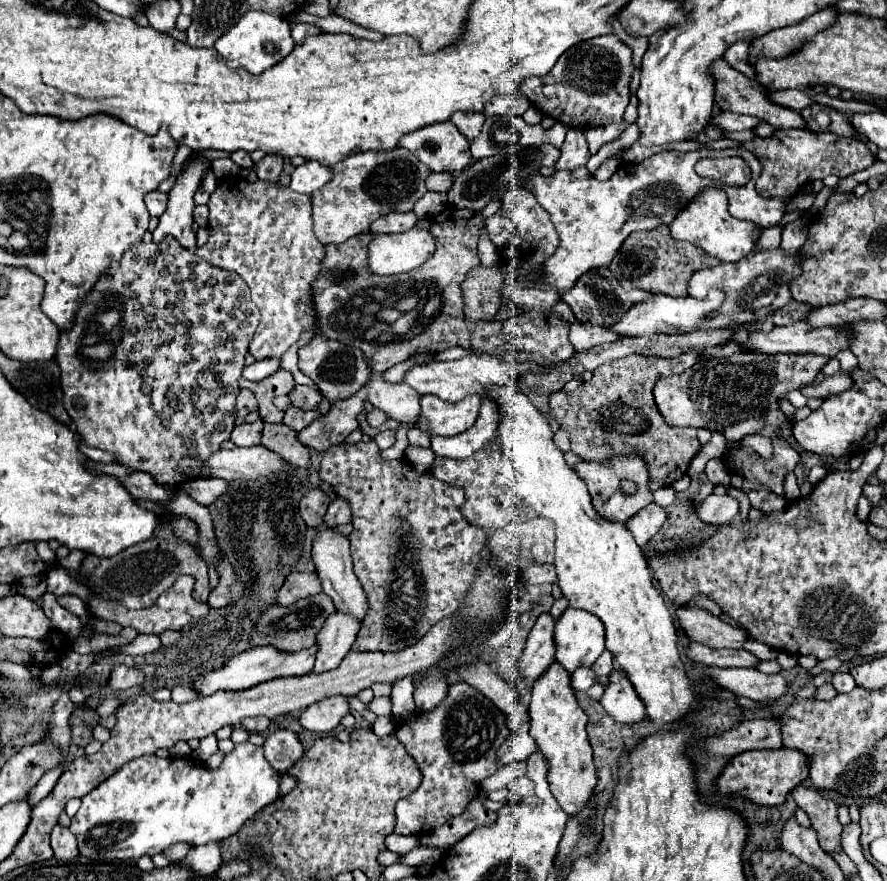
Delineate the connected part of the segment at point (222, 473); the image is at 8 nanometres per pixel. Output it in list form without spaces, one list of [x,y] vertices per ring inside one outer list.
[[[264,445],[234,451],[220,449],[208,461],[200,465],[200,477],[220,477],[220,479],[258,479],[268,473],[278,473],[286,469],[282,457],[268,451]]]

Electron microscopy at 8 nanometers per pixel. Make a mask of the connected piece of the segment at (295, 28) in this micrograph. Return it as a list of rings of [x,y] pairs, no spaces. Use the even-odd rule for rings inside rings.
[[[296,23],[292,25],[292,39],[300,45],[308,35],[314,35],[314,33],[322,33],[320,27],[316,25],[310,25],[310,23]]]

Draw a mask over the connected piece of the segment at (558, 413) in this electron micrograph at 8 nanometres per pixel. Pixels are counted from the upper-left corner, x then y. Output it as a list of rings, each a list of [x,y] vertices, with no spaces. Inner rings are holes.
[[[689,348],[688,353],[664,359],[664,357],[646,357],[646,355],[628,355],[622,359],[608,361],[594,369],[594,377],[584,381],[574,391],[556,391],[550,395],[550,413],[560,423],[564,431],[570,433],[572,451],[590,461],[602,461],[614,455],[624,455],[638,451],[646,457],[650,469],[650,489],[662,489],[682,479],[688,471],[692,457],[698,453],[700,443],[696,429],[680,429],[666,425],[660,415],[652,389],[656,381],[682,373],[696,363],[699,355],[706,348]]]

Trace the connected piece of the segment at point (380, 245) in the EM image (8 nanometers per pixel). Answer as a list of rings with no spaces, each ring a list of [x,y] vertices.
[[[418,227],[396,235],[374,235],[368,245],[368,271],[374,275],[406,273],[428,261],[434,249],[434,237]]]

